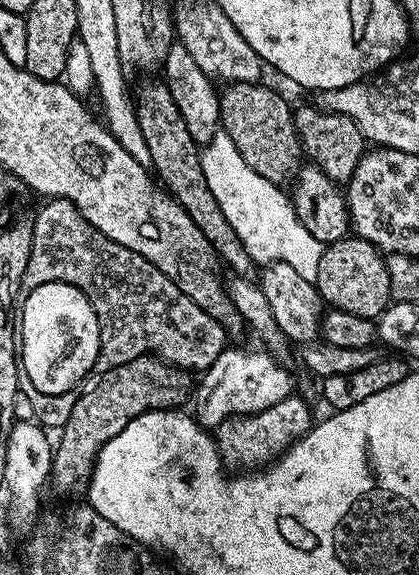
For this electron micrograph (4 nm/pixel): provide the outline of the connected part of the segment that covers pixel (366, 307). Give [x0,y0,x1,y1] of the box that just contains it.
[315,236,391,320]

